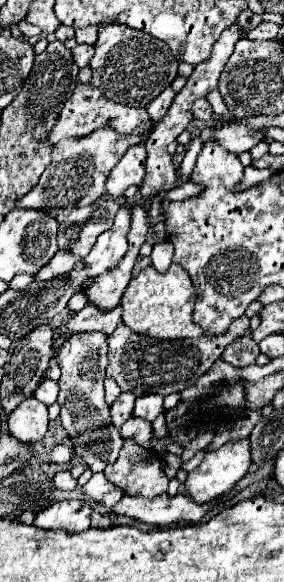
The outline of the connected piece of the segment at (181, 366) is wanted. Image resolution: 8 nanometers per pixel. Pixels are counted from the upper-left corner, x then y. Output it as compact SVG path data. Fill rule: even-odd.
M240 316L230 324L230 330L222 336L200 336L192 340L156 340L150 336L142 336L132 332L126 324L118 324L118 328L108 336L108 368L106 376L114 378L116 384L124 392L132 392L136 396L142 394L172 394L192 386L220 356L222 350L246 334L250 326L248 316Z

